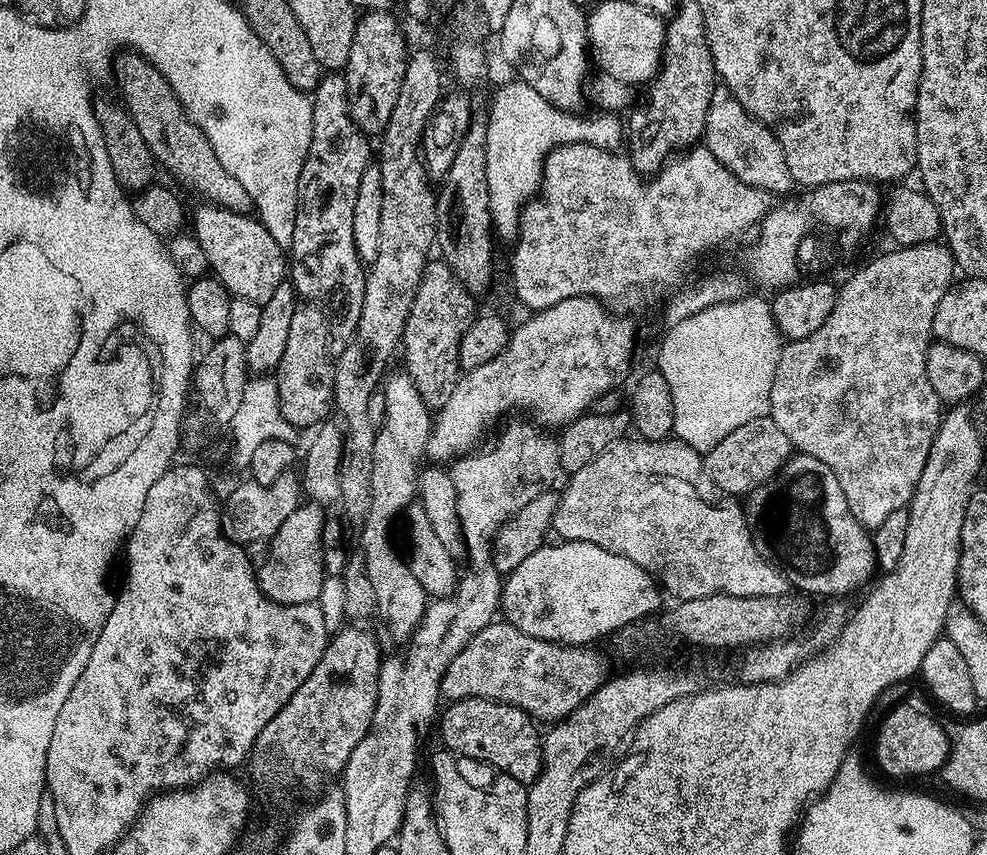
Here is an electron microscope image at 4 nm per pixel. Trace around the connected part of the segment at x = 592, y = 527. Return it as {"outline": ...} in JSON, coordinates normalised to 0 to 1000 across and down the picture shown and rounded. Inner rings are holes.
{"outline":[[[631,512],[614,522],[600,540],[590,546],[590,550],[579,553],[574,558],[575,572],[566,577],[563,587],[563,600],[559,607],[559,622],[567,632],[582,634],[602,634],[602,639],[610,639],[610,643],[618,643],[622,648],[630,648],[638,653],[650,667],[655,667],[671,684],[674,694],[682,692],[686,703],[702,702],[723,695],[740,695],[741,697],[793,697],[796,692],[794,670],[775,647],[771,646],[762,630],[758,618],[758,607],[754,605],[754,592],[749,584],[732,578],[722,561],[717,558],[710,530],[704,529],[698,519],[678,512],[676,515],[653,515],[651,512]]]}

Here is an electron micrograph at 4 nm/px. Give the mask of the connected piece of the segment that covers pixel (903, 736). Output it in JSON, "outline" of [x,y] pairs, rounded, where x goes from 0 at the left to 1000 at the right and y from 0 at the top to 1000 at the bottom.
{"outline":[[[912,823],[892,847],[888,856],[888,894],[900,908],[936,908],[939,903],[951,904],[960,885],[960,857],[940,833],[924,823]]]}

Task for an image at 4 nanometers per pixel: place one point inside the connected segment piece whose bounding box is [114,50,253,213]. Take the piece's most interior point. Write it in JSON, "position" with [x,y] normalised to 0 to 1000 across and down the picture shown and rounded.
{"position":[179,168]}

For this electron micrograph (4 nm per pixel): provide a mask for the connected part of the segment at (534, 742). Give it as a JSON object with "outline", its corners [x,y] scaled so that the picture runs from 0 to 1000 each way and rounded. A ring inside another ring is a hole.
{"outline":[[[475,814],[472,819],[460,819],[445,839],[449,874],[463,885],[487,889],[499,894],[504,904],[521,910],[531,918],[542,915],[549,901],[549,861],[540,839],[527,828],[506,823],[499,819],[485,819]]]}

